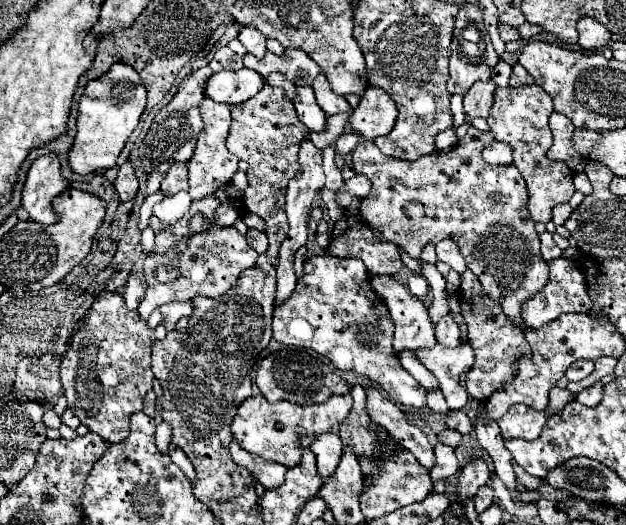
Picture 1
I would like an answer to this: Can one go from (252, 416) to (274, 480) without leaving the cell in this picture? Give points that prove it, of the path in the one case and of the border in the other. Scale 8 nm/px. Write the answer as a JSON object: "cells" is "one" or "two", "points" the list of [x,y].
{"cells":"two","points":[[233,439],[238,440],[248,452],[258,454],[264,460],[282,464],[287,469]]}

